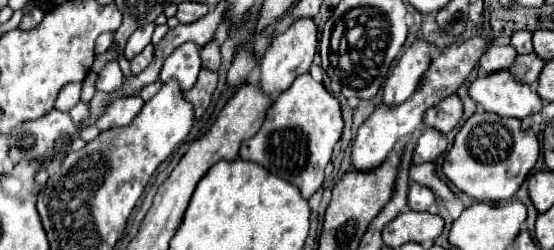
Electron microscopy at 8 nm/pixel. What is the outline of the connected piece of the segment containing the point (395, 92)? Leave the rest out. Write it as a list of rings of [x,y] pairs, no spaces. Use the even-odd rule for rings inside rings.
[[[415,40],[409,50],[399,58],[397,66],[389,74],[389,78],[383,84],[383,104],[385,106],[397,106],[403,104],[415,90],[425,74],[425,68],[429,68],[431,60],[431,44],[425,40]]]

